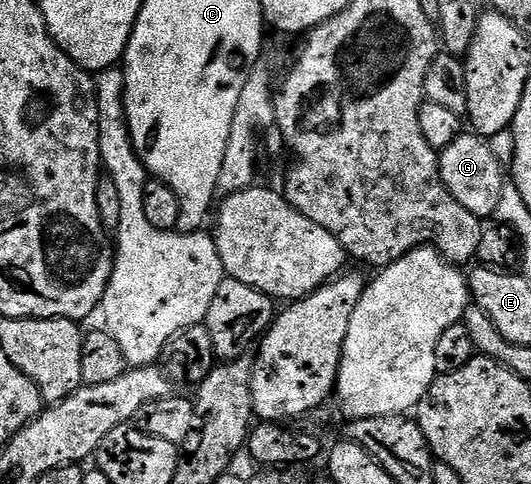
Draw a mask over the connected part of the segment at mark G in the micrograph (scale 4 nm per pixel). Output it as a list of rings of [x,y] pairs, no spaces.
[[[471,131],[460,133],[457,139],[453,139],[453,143],[449,143],[449,147],[439,153],[439,170],[445,187],[453,199],[465,207],[465,211],[480,219],[494,218],[505,184],[505,166],[497,159],[497,155],[493,155],[490,144],[484,138]]]

